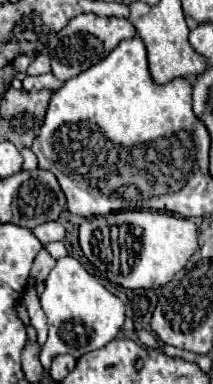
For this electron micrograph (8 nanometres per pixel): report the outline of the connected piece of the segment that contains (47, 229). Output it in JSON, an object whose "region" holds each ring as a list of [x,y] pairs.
{"region":[[[56,221],[42,223],[42,225],[34,227],[34,229],[32,229],[32,233],[40,239],[40,243],[42,243],[42,245],[48,245],[48,243],[54,243],[54,241],[62,241],[62,239],[64,239],[64,235],[66,235],[64,227],[62,227],[60,223],[56,223]]]}

